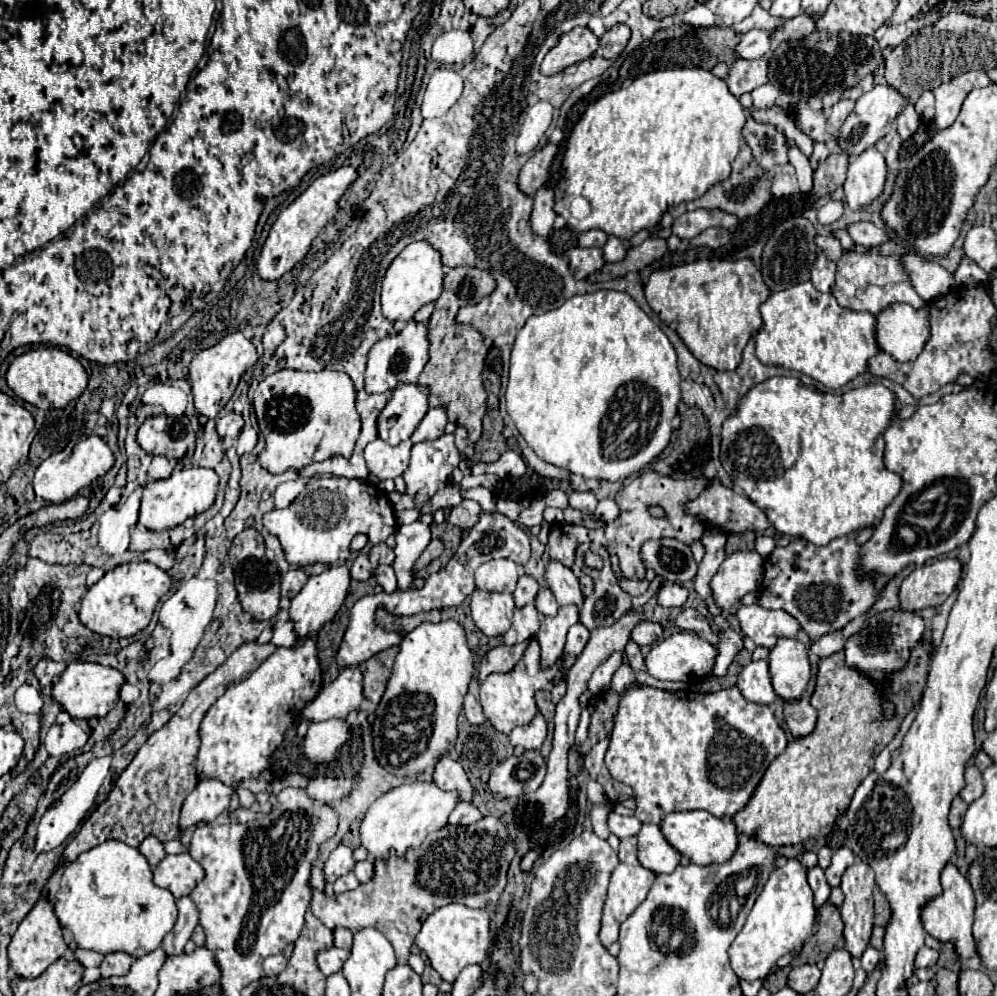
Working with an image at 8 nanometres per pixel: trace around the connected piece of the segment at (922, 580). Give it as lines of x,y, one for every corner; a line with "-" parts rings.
938,559
930,565
914,569
900,587
900,607
920,611
940,607
962,579
962,563
958,559

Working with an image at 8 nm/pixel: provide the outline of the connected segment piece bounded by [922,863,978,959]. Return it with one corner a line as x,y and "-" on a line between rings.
948,863
942,871
942,895
932,899
924,911
922,911
922,923
924,923
924,929
934,937
938,939
940,943
946,943
946,941
954,941
954,949
958,953
960,959
970,959
970,957
976,957
976,939
972,935
972,925
974,925
974,909
976,909
976,903
974,903
974,893
972,893
972,887
970,883
966,881
964,875
958,873
958,869

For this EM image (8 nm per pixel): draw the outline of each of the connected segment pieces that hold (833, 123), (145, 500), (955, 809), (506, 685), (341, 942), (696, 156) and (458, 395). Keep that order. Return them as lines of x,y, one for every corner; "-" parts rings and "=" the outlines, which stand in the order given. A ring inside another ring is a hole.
842,99
838,101
832,109
830,109
830,115
828,115
828,125
832,127
832,131
840,131
842,127
842,121
846,121
846,117
854,111
854,101
852,99
=
176,467
168,479
152,481
144,487
142,495
142,507
140,507
140,519
138,523
150,531
164,531
172,529
180,523
184,523
188,517
196,517
208,507
212,507
218,491
218,475
214,469
206,467
=
956,797
952,801
952,809
950,809
950,827
952,829
958,829
962,825
962,817
964,817
966,809
968,809
968,803
964,803
960,797
=
530,639
530,645
518,665
514,665
508,673
492,673
486,677
486,681
480,685
480,703
484,709
484,715
492,723
492,727
500,733
510,733
518,725
526,725
534,719
538,713
534,695
538,691
552,691
554,685
558,685
564,679
562,673
562,659
558,659
550,669
540,667
540,645
536,639
=
344,927
334,929
334,945
336,945
336,947
350,949
350,945
352,945
352,937
354,937
354,933
352,933
350,929
344,929
=
681,67
656,70
628,79
618,90
610,91
596,103
588,105
574,125
562,157
564,175
554,187
554,211
566,219
566,225
572,231
584,233
590,229
602,229
608,235
630,239
638,231
660,223
668,207
702,197
714,183
730,175
730,165
738,155
742,125
746,119
748,113
728,91
728,85
706,69
-
574,197
588,199
588,217
572,217
570,203
=
454,267
444,277
444,291
436,299
434,313
430,317
430,361
426,363
418,385
428,387
428,403
430,407
446,405
448,407
448,419
454,421
458,427
464,427
468,431
468,441
476,443
482,433
482,420
486,413
486,391
480,379
484,357
486,357
486,345
484,337
472,329
472,325
462,325
456,321
456,313
464,305
472,305
474,301
482,301
482,297
488,297
494,291
494,277
488,271
476,269
476,267

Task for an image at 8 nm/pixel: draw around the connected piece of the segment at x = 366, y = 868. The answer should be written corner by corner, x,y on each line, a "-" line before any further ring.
366,859
366,861
360,861
356,867
354,867
354,875
358,877
360,883
366,883
372,879
372,861

